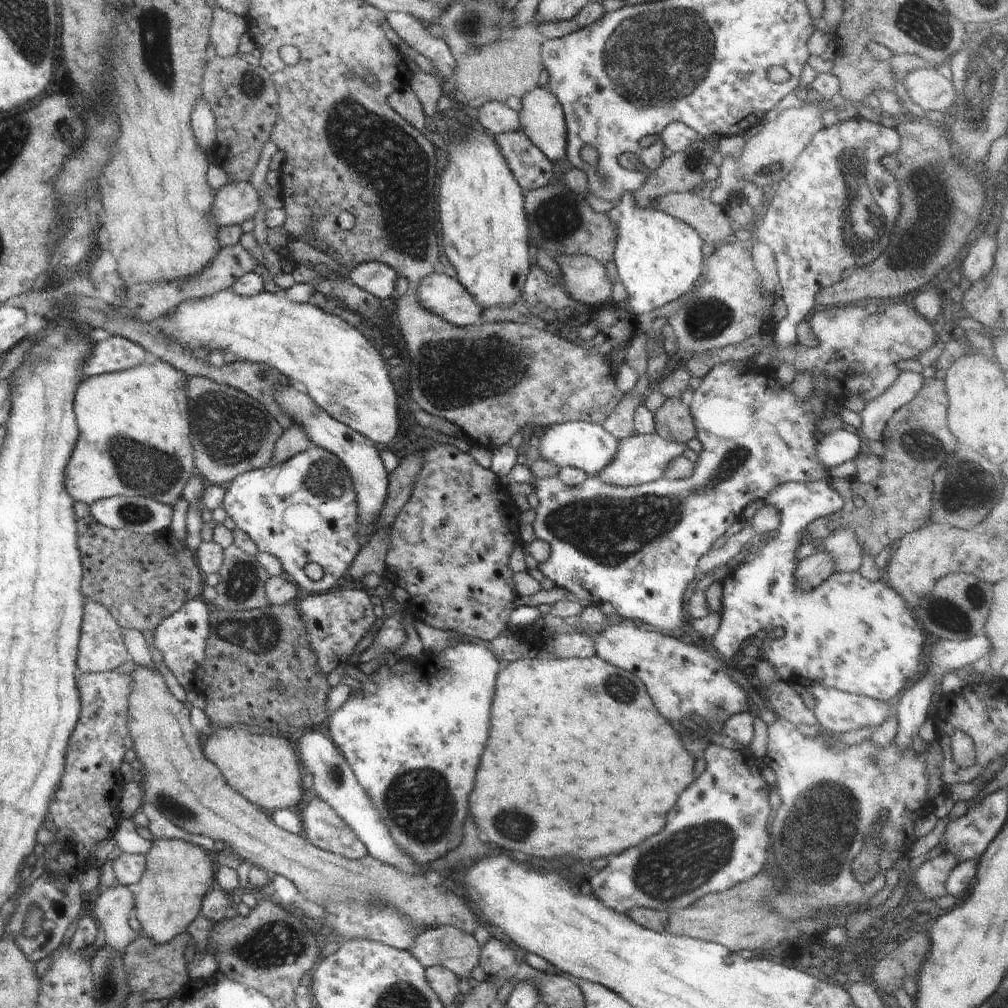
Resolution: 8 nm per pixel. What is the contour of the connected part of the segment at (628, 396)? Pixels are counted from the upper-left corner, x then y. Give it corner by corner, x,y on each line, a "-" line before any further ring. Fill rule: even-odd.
634,389
623,394
622,400
617,402
614,410
602,423
602,427
616,437
618,440
631,437
634,431
634,420
636,409
639,407
641,396
636,396

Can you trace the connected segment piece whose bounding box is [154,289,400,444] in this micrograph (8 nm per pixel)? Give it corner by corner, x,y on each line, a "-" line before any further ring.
224,289
212,296
189,299
188,304
178,304
176,312
156,320
161,330
181,345
198,349
204,354
223,351
227,359
254,363
258,368
270,367
284,376
291,384
303,387
312,400
334,419
371,440
374,444
388,444
400,428
398,416
398,393
385,360
374,342
367,340
356,328
336,315
326,313
319,307
306,303
295,303
281,293
262,291
253,297

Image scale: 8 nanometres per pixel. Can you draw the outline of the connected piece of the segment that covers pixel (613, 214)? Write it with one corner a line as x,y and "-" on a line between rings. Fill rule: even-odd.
632,193
624,194
621,201
607,212
607,217
615,225
616,231
613,250
616,278
624,284
628,292
627,306
630,306
636,315
659,309
694,288
694,284
704,273
702,261
705,254
703,253
702,237
692,228
692,225
689,225
684,219
680,220
654,208
642,208
635,201

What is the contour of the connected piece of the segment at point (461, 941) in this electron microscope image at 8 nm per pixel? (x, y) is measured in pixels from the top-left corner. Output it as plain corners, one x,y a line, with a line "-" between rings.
442,925
423,929
407,951
424,968
442,965
468,982
470,972
481,962
481,949
472,935
458,927

